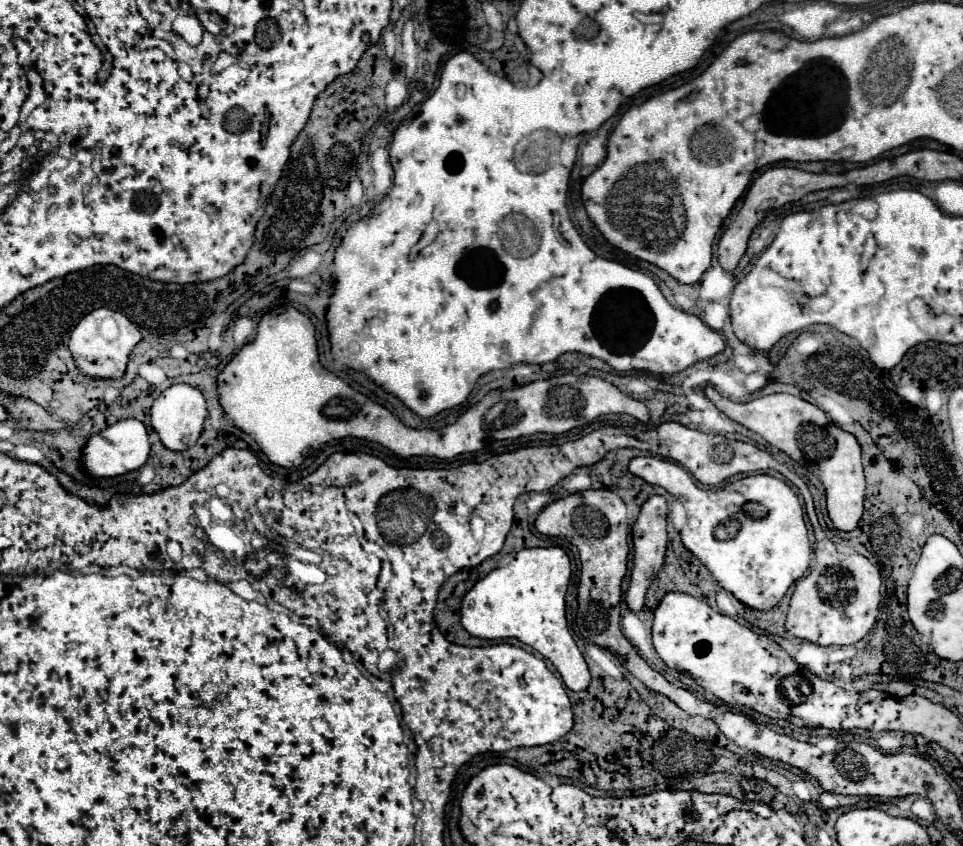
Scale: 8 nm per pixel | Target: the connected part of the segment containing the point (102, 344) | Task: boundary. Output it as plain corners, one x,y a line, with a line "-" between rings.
98,308
80,320
80,324
74,328
70,336
68,348
82,374
98,378
98,380
108,380
108,378
124,376
128,366
128,356
140,340
142,336
138,328
124,314
110,308

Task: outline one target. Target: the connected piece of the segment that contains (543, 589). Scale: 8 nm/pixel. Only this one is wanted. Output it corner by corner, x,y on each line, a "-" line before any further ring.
524,548
508,566
492,570
474,584
468,596
464,596
462,624
476,638
520,640
548,658
570,690
586,690
590,684
590,672
582,652
568,632
566,620
566,590
570,576
570,558
562,548

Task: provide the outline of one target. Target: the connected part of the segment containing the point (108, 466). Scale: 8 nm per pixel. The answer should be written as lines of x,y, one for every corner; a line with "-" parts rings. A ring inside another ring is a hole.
128,418
94,434
84,446
82,462
90,476
118,476
118,474
138,470
140,466
146,464
148,456
150,456
150,440
148,440
146,426
140,420

